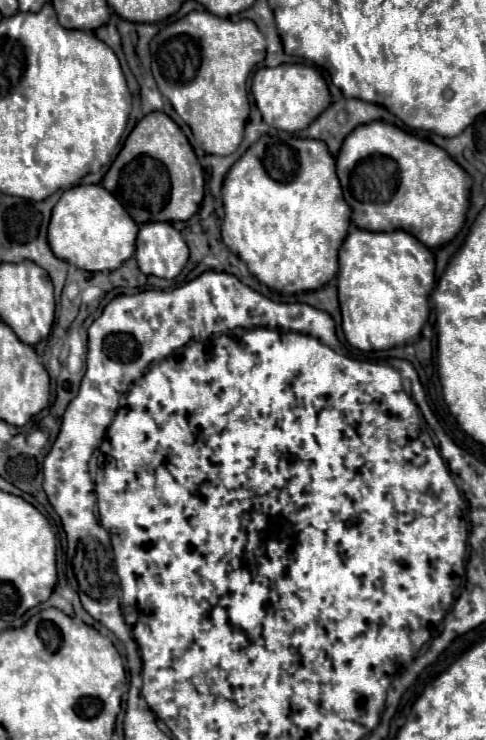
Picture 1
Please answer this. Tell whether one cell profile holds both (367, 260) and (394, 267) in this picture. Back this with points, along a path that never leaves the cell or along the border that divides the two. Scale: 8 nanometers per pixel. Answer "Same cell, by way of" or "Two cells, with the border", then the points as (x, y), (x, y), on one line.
Same cell, by way of (394, 270)

